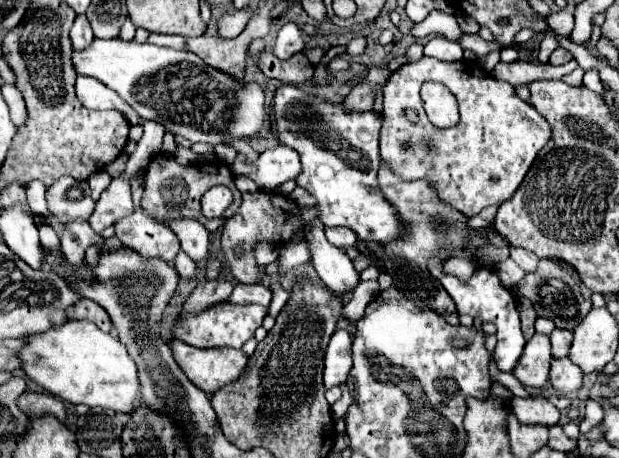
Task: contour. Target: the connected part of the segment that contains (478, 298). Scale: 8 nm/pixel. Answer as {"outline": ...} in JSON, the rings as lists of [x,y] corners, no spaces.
{"outline":[[[443,251],[439,257],[435,257],[435,261],[431,261],[431,275],[441,281],[445,291],[455,301],[457,315],[471,315],[473,319],[479,317],[481,321],[489,321],[497,327],[497,333],[495,333],[497,335],[497,347],[495,347],[493,358],[499,370],[513,373],[513,369],[515,369],[515,365],[517,365],[517,361],[523,353],[525,339],[523,339],[523,333],[521,333],[521,327],[519,327],[519,311],[517,311],[517,303],[515,303],[511,291],[501,285],[499,277],[493,269],[485,269],[485,267],[479,269],[479,273],[473,273],[473,277],[469,279],[467,285],[463,285],[457,277],[443,275],[441,265],[443,265],[445,257],[447,257],[447,253]]]}

